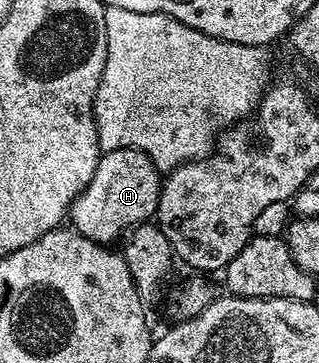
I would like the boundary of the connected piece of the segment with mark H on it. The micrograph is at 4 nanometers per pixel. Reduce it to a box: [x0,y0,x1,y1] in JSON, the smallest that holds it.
[69,148,162,245]

